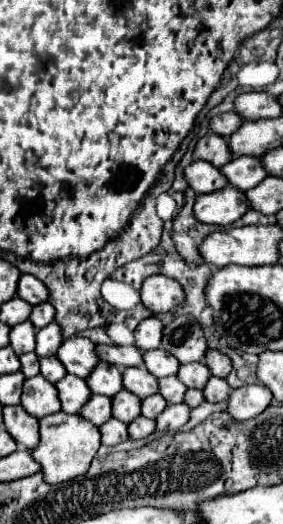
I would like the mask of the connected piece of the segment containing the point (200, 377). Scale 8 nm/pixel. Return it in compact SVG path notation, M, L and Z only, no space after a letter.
M193 362L187 366L179 366L177 378L187 386L187 388L203 388L207 384L211 374L207 374L207 366L203 366L203 362Z

